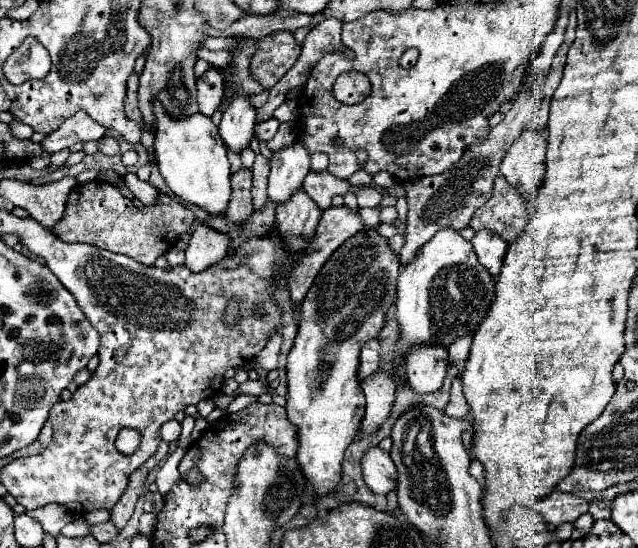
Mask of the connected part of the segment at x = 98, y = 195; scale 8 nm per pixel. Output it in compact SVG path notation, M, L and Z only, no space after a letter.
M95 180L71 190L65 214L53 232L65 242L93 244L115 254L125 254L143 266L153 266L153 262L165 254L181 234L189 232L193 222L195 214L165 194L159 194L159 202L155 206L137 208L119 192L117 186Z

